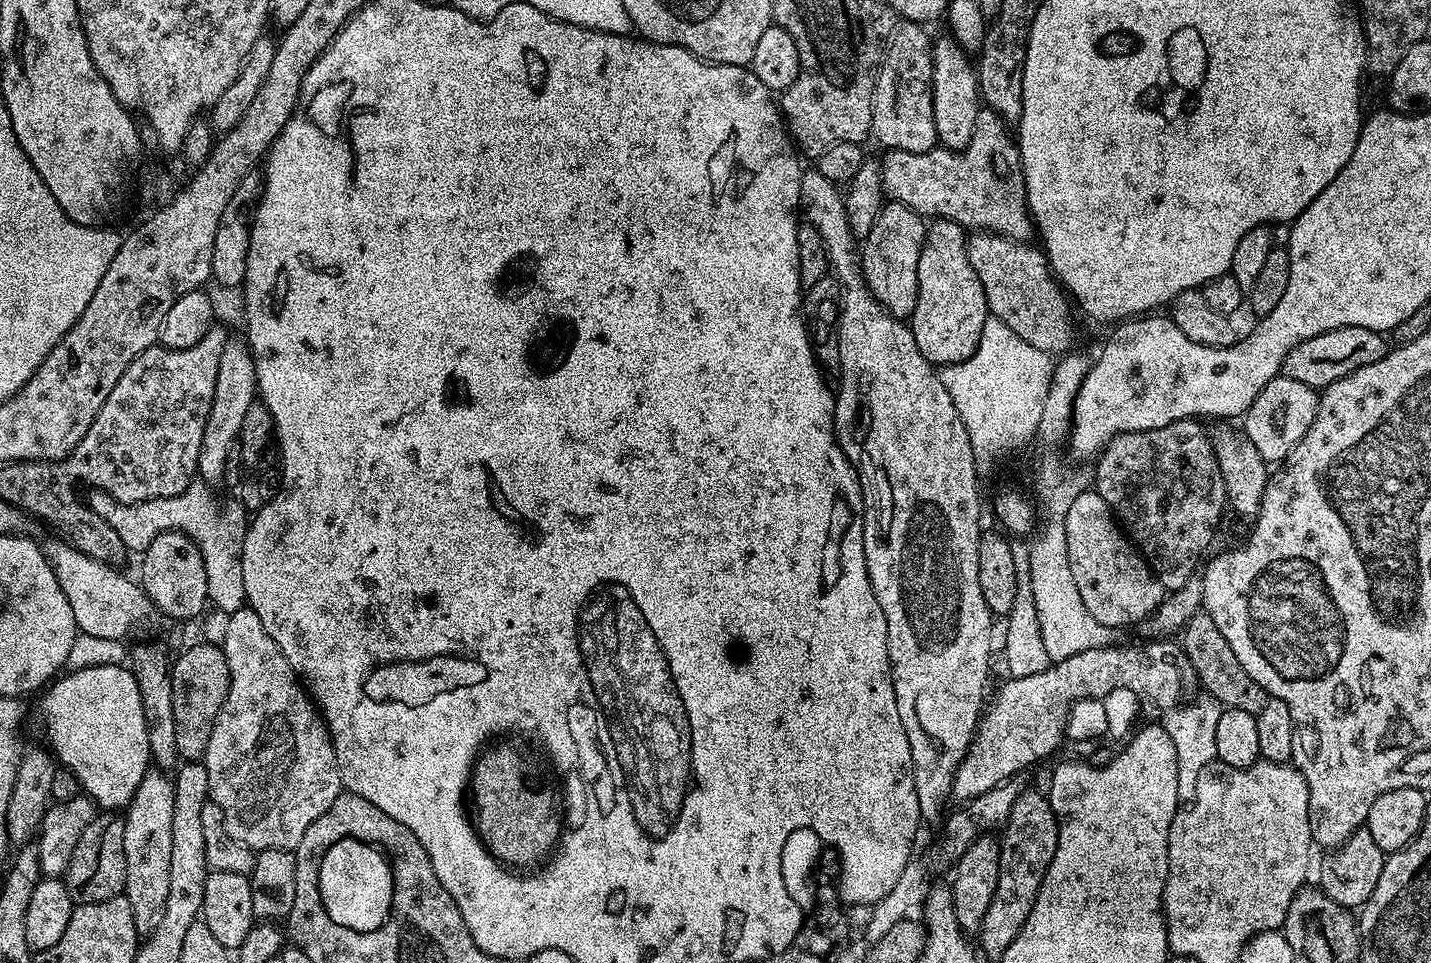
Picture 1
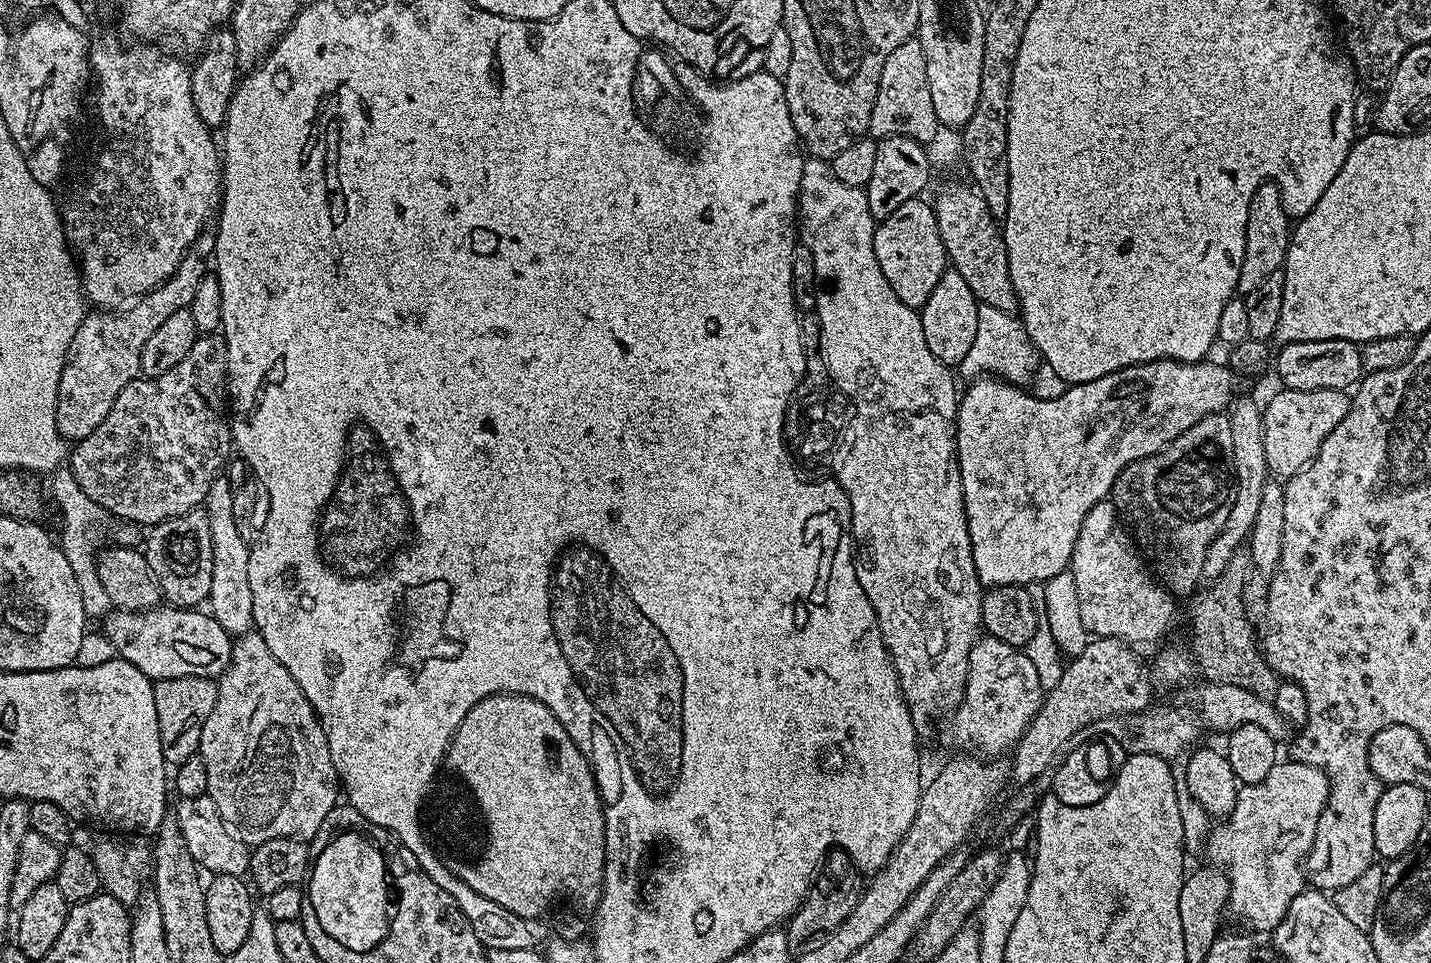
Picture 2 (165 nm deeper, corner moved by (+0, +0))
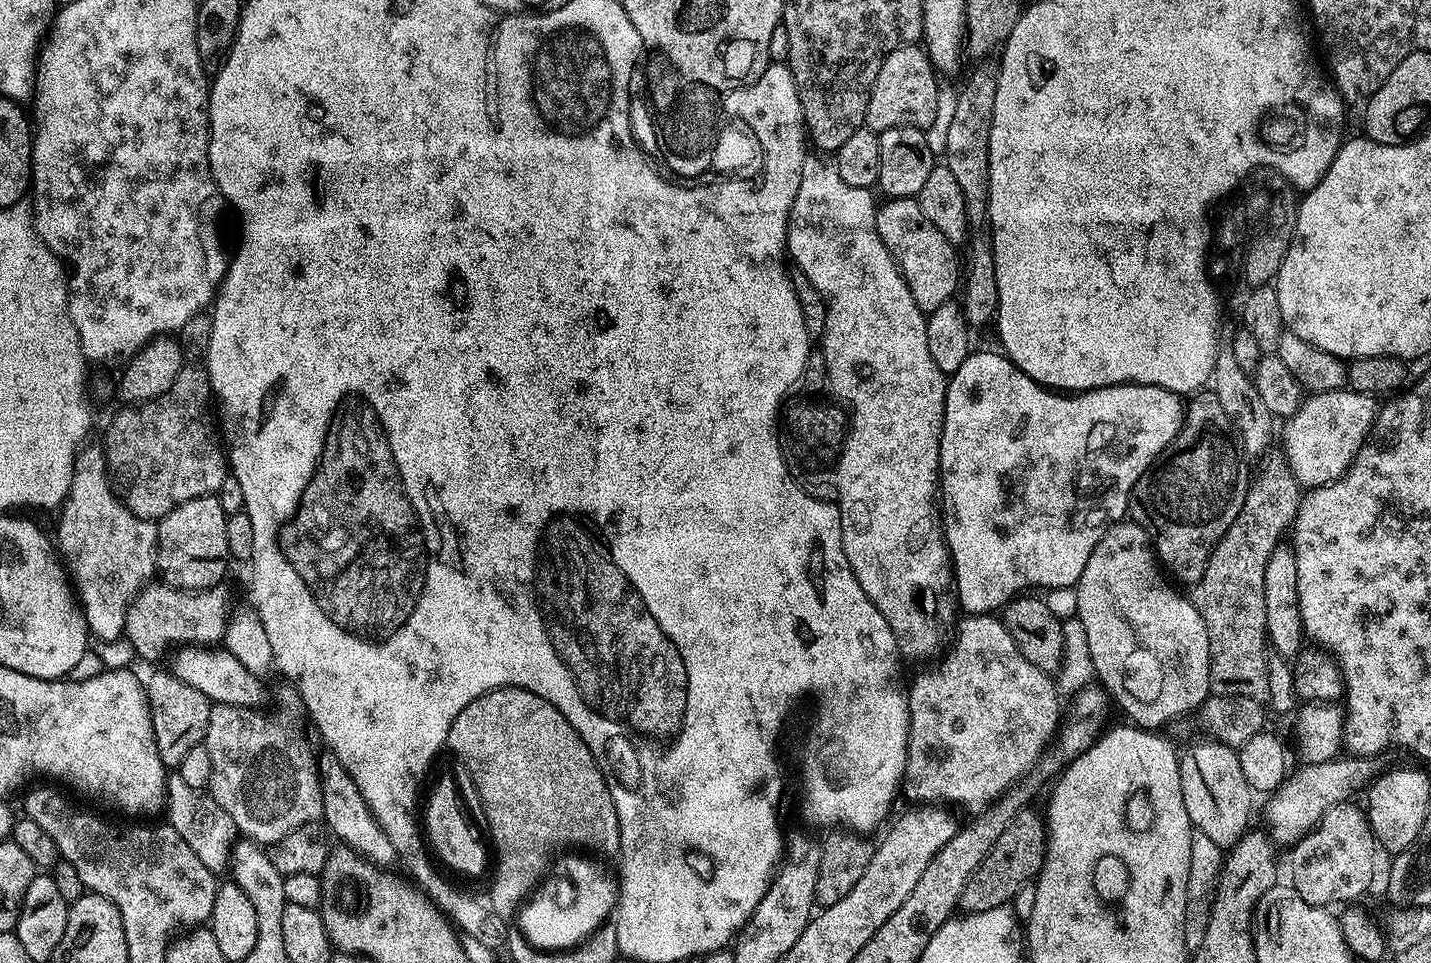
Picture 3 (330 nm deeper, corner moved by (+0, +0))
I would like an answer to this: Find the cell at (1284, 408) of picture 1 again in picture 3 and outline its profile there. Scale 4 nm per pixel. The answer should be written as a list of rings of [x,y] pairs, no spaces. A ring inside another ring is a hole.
[[[1341,390],[1338,392],[1317,392],[1309,395],[1301,408],[1293,416],[1287,417],[1284,424],[1284,448],[1292,472],[1305,489],[1321,488],[1324,484],[1332,484],[1347,472],[1360,453],[1360,447],[1368,439],[1372,425],[1378,415],[1378,400],[1375,396],[1367,396],[1361,392]]]

